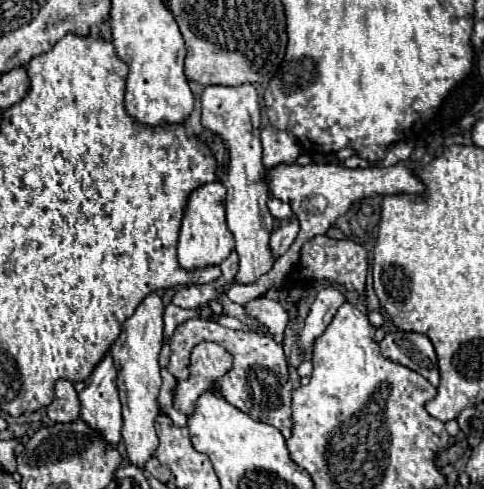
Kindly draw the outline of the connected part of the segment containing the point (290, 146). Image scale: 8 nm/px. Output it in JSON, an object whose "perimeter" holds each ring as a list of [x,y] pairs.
{"perimeter":[[[267,126],[261,132],[261,146],[263,146],[263,164],[267,170],[279,164],[293,164],[299,156],[299,142],[291,132],[279,132]]]}

